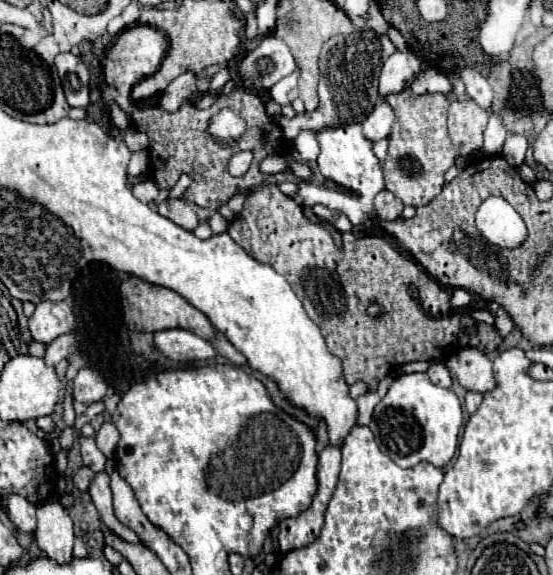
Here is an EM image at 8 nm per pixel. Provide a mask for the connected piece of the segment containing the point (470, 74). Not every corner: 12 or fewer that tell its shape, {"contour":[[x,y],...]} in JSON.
{"contour":[[474,68],[462,70],[468,96],[486,112],[492,108],[492,88]]}

